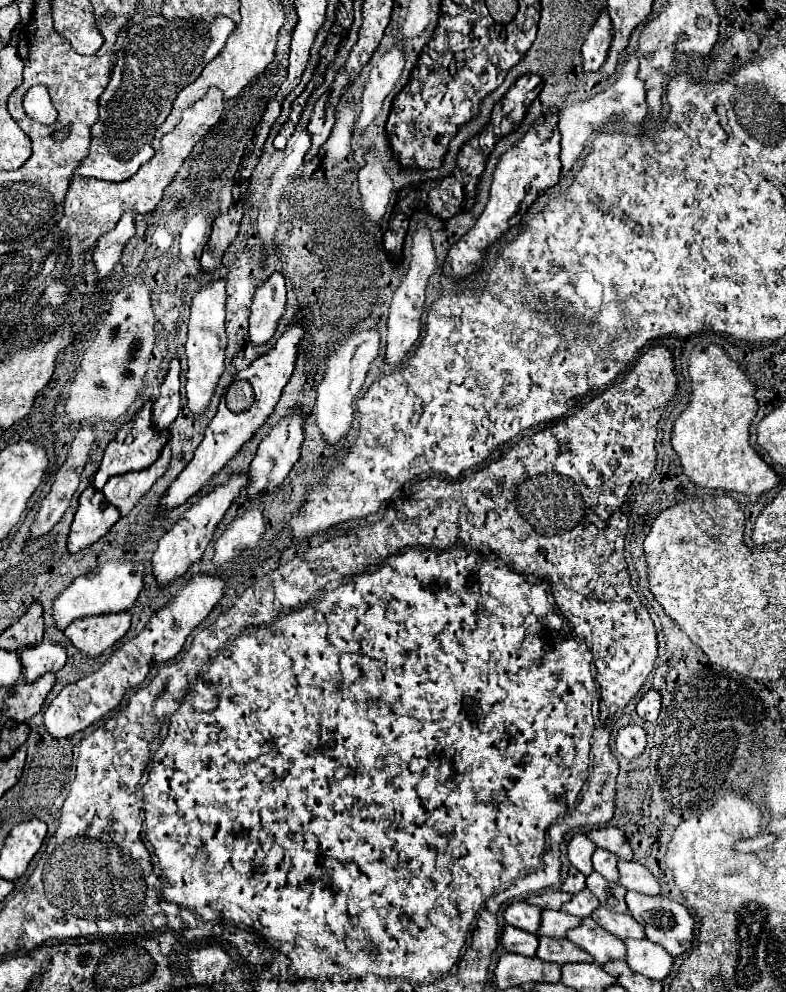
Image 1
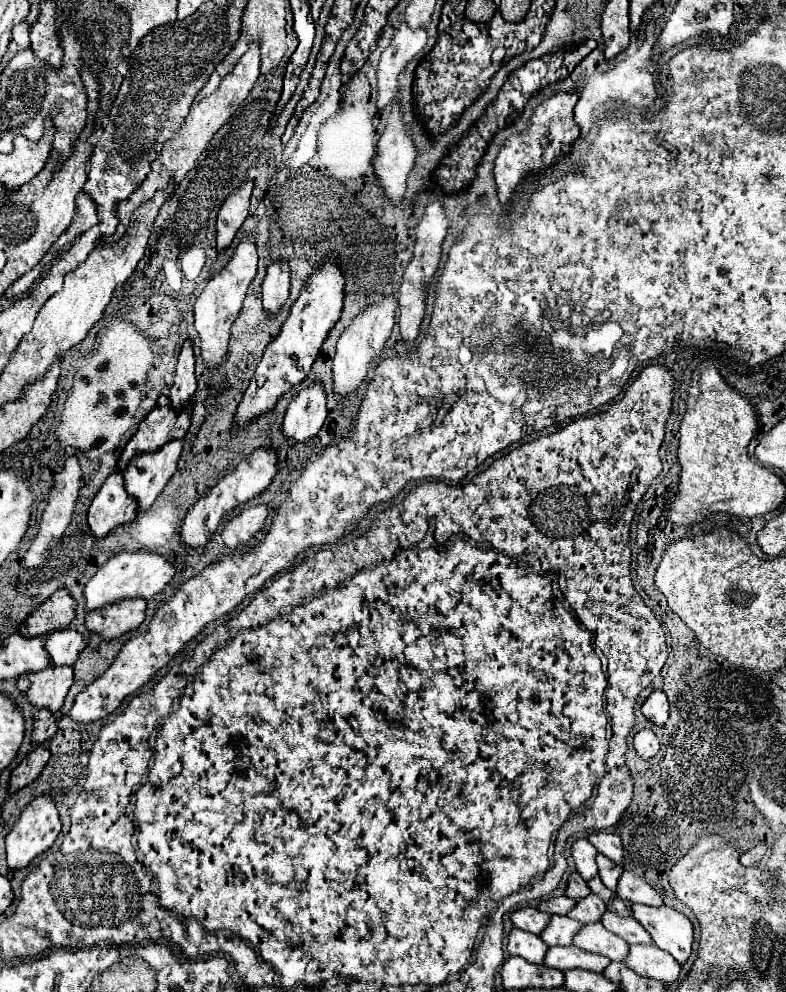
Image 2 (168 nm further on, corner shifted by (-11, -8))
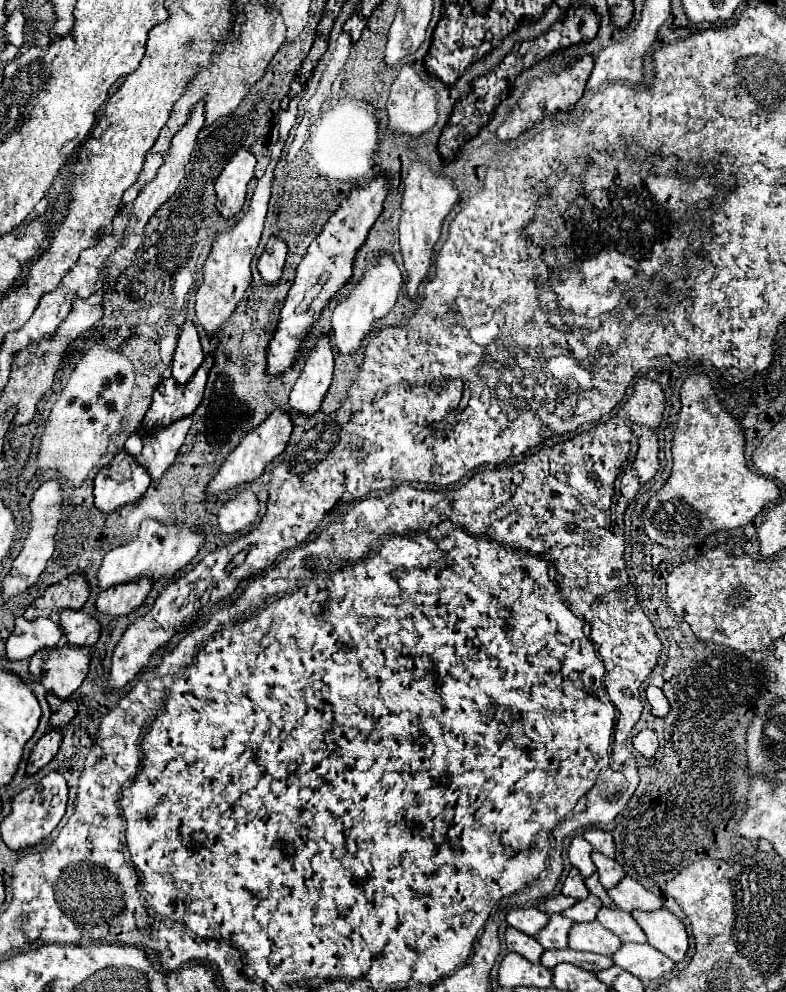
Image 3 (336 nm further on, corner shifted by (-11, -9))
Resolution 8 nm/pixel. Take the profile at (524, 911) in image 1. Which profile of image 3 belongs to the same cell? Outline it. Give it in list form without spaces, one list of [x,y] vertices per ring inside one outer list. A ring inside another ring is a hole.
[[[523,907],[523,909],[513,909],[507,915],[507,923],[527,935],[535,935],[539,933],[549,921],[549,915],[539,911],[537,907]]]

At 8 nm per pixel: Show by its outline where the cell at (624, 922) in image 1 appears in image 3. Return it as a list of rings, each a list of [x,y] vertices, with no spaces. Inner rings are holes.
[[[601,907],[599,913],[597,913],[597,921],[603,927],[607,927],[609,931],[613,931],[623,943],[627,943],[627,941],[647,943],[647,937],[643,935],[643,929],[635,923],[635,919],[631,917],[631,913],[627,913],[627,911]]]

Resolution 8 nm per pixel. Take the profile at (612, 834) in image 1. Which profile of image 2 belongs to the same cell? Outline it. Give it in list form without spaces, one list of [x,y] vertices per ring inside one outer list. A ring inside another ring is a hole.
[[[593,832],[587,836],[587,840],[609,860],[613,862],[623,862],[623,846],[621,846],[621,838],[617,834],[609,834],[609,832]]]

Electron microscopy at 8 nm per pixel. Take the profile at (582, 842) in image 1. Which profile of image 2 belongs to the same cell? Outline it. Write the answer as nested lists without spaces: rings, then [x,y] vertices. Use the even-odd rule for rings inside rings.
[[[581,838],[573,844],[571,848],[571,856],[575,860],[575,866],[577,866],[577,872],[585,878],[585,880],[591,880],[597,876],[597,864],[595,864],[595,856],[597,856],[597,850],[595,846]]]

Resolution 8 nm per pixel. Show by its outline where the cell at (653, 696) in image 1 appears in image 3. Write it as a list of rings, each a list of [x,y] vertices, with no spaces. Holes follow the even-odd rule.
[[[649,685],[645,693],[647,693],[647,701],[651,705],[651,713],[655,717],[665,717],[669,713],[669,701],[663,695],[663,691],[659,687],[655,687],[655,685]]]

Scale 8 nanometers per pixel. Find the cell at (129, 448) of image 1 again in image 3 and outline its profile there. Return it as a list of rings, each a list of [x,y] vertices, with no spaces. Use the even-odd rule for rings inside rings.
[[[205,357],[203,365],[195,371],[193,379],[179,387],[175,379],[163,379],[161,385],[153,393],[153,403],[141,423],[143,429],[151,427],[167,427],[175,423],[175,419],[185,419],[195,413],[203,399],[203,387],[207,381],[207,373],[211,369],[211,357]]]

